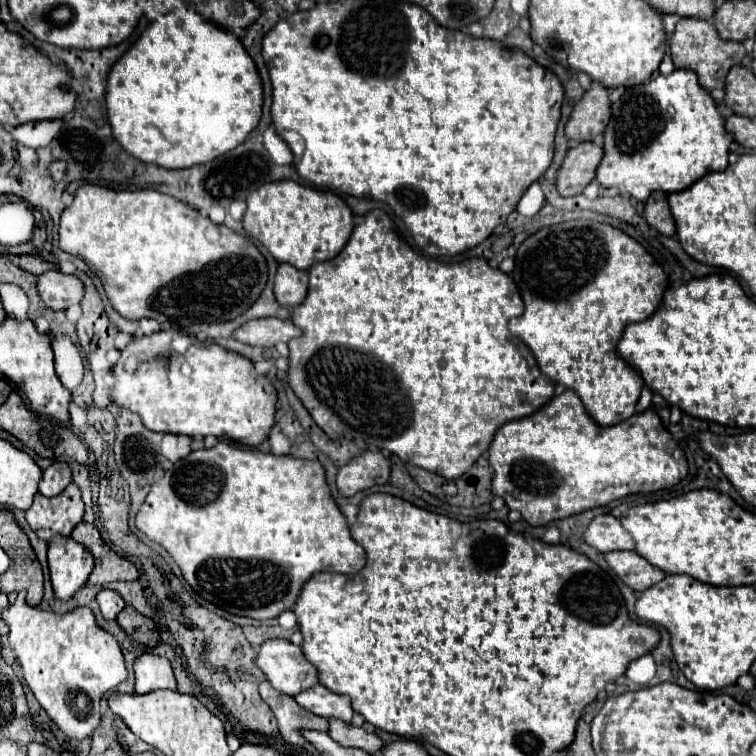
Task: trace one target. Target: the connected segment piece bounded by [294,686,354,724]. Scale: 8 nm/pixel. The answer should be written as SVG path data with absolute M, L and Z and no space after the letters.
M314 686L310 690L304 690L294 700L312 714L318 714L324 718L338 718L338 720L344 720L346 724L352 722L354 710L350 706L350 698L344 694L342 696L334 694L326 686Z

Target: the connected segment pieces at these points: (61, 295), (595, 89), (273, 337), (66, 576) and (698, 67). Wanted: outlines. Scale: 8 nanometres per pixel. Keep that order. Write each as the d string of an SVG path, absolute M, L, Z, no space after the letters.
M48 270L38 276L38 292L44 304L52 310L66 310L78 304L84 294L84 284L72 274L62 274L60 270Z
M592 82L592 88L576 102L572 116L566 124L566 136L570 140L586 142L604 132L604 118L610 122L610 90L600 82Z
M280 318L250 320L234 332L236 340L250 346L274 346L278 342L290 342L292 338L298 336L300 336L298 326L294 326L292 320L280 320Z
M52 538L48 542L48 566L56 596L68 600L80 586L86 584L94 558L72 538Z
M682 18L676 26L676 32L670 38L670 54L676 68L692 68L700 78L700 86L706 90L714 90L724 88L728 70L742 62L742 58L746 56L746 48L740 42L718 38L714 22L698 18Z

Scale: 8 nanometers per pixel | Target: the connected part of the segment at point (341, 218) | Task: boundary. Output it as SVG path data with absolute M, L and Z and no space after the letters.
M292 180L268 182L250 192L246 202L248 210L242 218L244 230L260 240L278 262L288 262L298 270L308 270L336 256L346 246L354 228L352 210L340 196Z

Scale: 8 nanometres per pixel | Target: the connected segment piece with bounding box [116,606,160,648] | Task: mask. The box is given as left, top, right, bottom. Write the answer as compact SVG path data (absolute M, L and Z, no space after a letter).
M124 606L124 610L118 614L118 624L124 628L124 632L134 638L136 642L154 648L160 642L160 634L156 630L156 624L142 616L138 610L134 610L132 606Z

